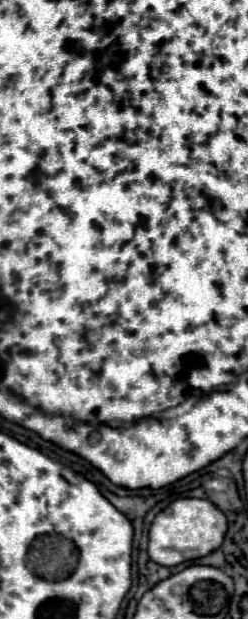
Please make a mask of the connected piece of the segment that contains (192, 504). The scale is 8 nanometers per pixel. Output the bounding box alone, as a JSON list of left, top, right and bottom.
[148,498,228,566]

